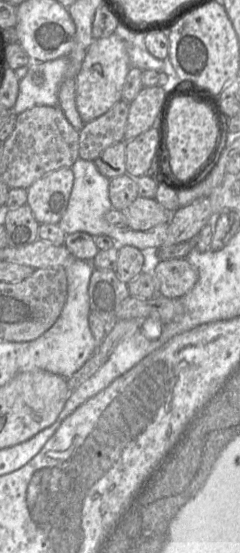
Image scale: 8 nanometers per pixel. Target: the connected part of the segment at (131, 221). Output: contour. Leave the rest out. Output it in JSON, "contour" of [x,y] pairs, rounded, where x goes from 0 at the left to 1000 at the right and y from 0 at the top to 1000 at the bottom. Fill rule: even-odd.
{"contour":[[[583,354],[529,376],[496,382],[525,392],[533,412],[558,418],[608,418],[663,405],[704,405],[713,387],[646,358]]]}

